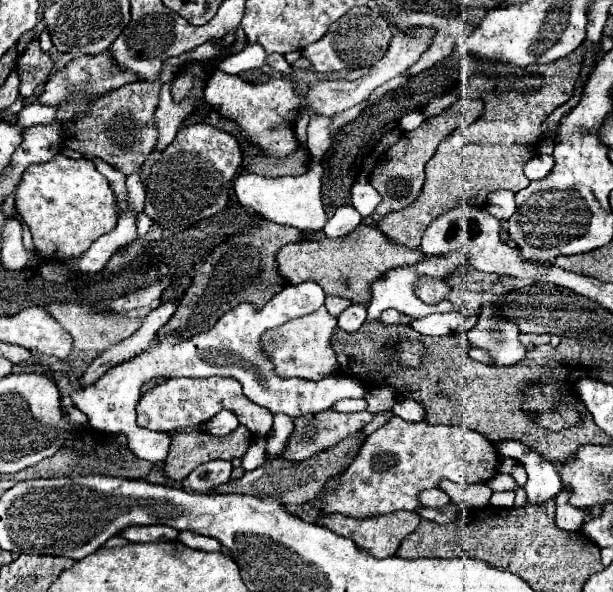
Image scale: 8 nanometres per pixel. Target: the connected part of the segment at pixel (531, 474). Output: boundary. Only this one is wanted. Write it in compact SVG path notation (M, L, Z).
M500 442L500 444L496 444L496 450L500 452L500 456L510 456L526 468L528 502L542 504L560 492L562 482L560 482L560 476L554 468L554 464L544 460L538 452L526 450L520 442Z

